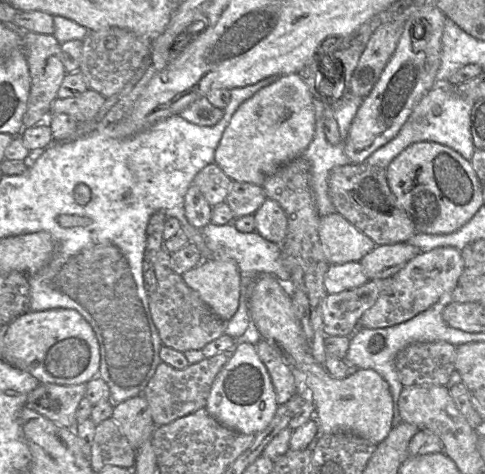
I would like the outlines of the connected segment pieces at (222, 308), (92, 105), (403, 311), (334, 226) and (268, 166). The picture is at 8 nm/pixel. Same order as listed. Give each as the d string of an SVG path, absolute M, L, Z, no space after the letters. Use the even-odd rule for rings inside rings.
M235 260L202 261L182 274L185 283L223 320L229 321L239 305L241 274Z
M92 89L74 97L57 97L52 103L51 115L63 113L72 116L78 123L89 121L98 114L105 101L103 95Z
M437 247L428 252L421 252L392 276L391 288L386 290L375 304L365 311L358 322L358 326L363 328L390 327L413 318L435 304L446 306L448 297L457 286L464 268L461 251L454 247Z
M337 212L320 218L319 237L329 264L360 261L376 246L371 238Z
M291 73L281 76L275 82L261 88L252 97L244 101L233 114L232 119L225 128L219 144L215 150L213 163L216 163L232 181L247 182L262 186L268 176L276 172L281 166L301 156L303 151L312 141L315 133L315 110L313 105L313 99L313 95L311 94L306 83L303 81L298 73Z

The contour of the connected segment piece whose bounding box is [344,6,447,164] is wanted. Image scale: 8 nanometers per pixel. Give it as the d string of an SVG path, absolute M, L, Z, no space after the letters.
M427 6L413 13L404 24L403 33L391 59L377 83L366 96L352 120L345 140L344 151L351 164L362 164L378 148L393 139L411 115L419 101L438 84L436 74L440 66L442 34L447 16L437 7Z

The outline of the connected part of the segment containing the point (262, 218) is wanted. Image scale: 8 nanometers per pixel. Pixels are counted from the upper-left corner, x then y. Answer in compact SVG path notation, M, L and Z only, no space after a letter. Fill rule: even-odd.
M266 198L253 216L257 233L270 242L283 243L287 234L287 217L278 202Z

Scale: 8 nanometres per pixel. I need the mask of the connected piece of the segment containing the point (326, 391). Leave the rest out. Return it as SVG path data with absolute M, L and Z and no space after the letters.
M317 362L303 364L305 393L315 408L318 422L318 439L322 434L348 432L376 445L382 442L392 429L393 397L389 384L372 369L358 369L343 379L330 376Z

